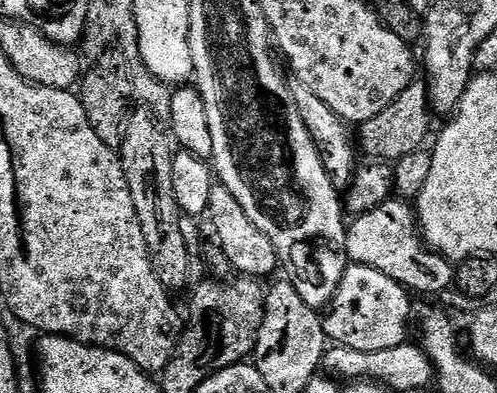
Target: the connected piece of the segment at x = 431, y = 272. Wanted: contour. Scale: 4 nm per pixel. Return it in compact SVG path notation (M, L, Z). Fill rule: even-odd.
M391 197L383 201L379 207L363 215L355 215L349 220L346 228L346 258L350 263L368 265L372 269L380 269L384 277L392 277L401 287L411 293L438 295L441 291L451 290L454 287L455 264L437 251L427 248L418 225L415 208L401 197Z

